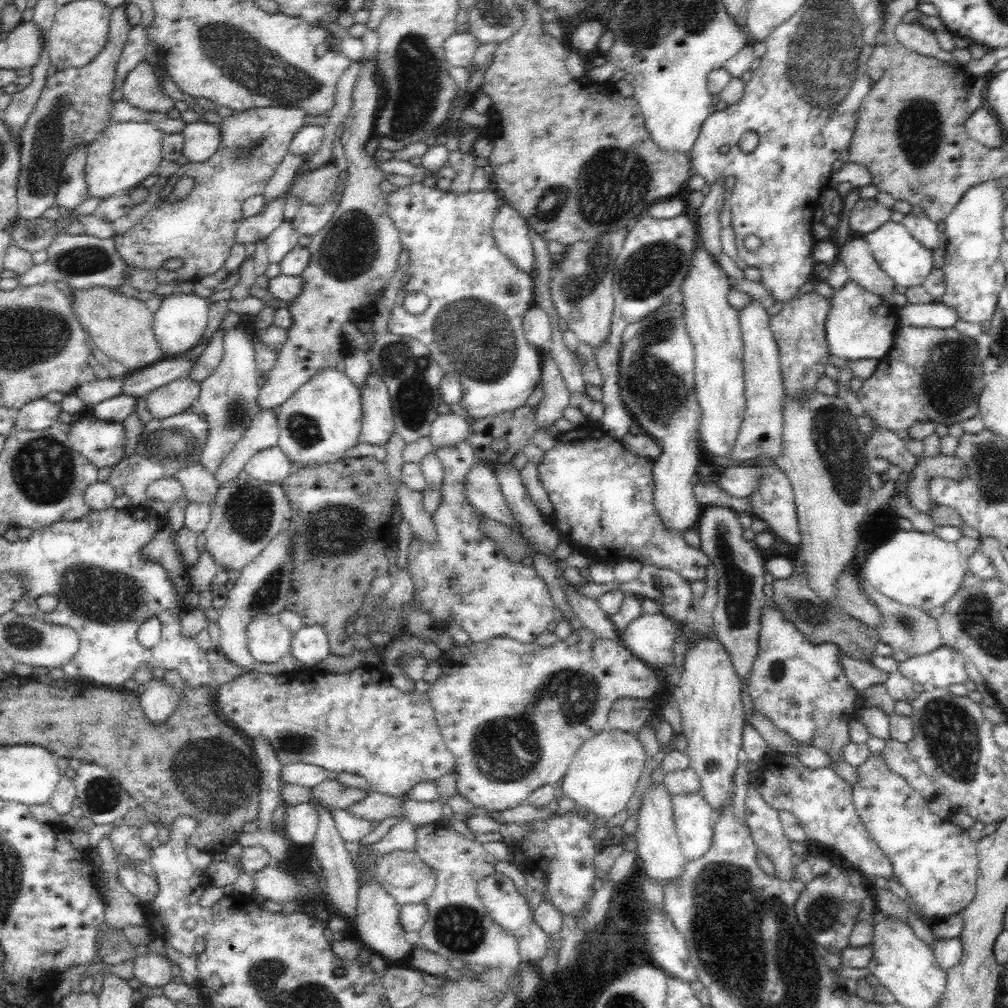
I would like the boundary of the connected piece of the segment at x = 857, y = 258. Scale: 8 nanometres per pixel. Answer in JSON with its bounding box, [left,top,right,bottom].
[838,235,895,297]

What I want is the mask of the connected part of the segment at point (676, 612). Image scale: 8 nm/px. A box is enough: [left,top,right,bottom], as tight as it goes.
[618,565,693,625]

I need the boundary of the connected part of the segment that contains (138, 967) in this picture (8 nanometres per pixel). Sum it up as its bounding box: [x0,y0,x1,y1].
[132,950,173,988]

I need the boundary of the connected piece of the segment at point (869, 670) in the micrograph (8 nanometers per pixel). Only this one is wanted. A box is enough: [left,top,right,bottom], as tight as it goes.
[840,654,888,694]

